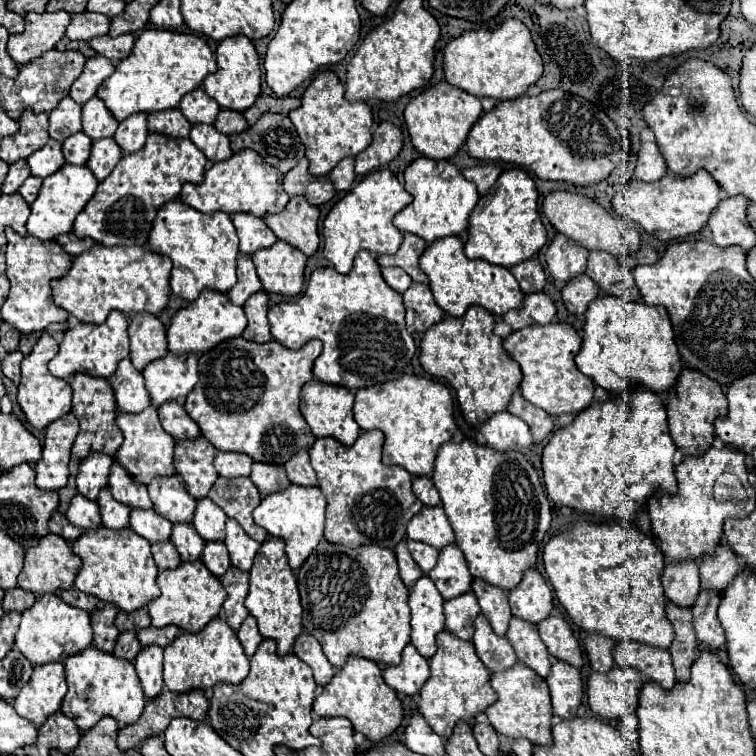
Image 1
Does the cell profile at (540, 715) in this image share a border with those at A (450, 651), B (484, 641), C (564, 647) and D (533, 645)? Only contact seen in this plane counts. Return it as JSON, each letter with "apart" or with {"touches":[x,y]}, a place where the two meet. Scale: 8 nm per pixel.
{"A":{"touches":[494,692]},"B":{"touches":[505,669]},"C":"apart","D":{"touches":[531,669]}}

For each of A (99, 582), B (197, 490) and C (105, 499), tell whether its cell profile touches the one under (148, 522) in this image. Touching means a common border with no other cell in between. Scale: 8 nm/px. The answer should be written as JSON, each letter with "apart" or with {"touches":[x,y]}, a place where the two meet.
{"A":{"touches":[140,535]},"B":"apart","C":{"touches":[129,517]}}

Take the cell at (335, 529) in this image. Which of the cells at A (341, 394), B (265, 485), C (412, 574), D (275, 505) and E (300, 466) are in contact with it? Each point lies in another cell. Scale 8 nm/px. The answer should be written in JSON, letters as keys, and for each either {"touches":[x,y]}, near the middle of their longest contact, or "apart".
{"A":{"touches":[339,441]},"B":"apart","C":{"touches":[398,543]},"D":{"touches":[325,509]},"E":{"touches":[312,468]}}

